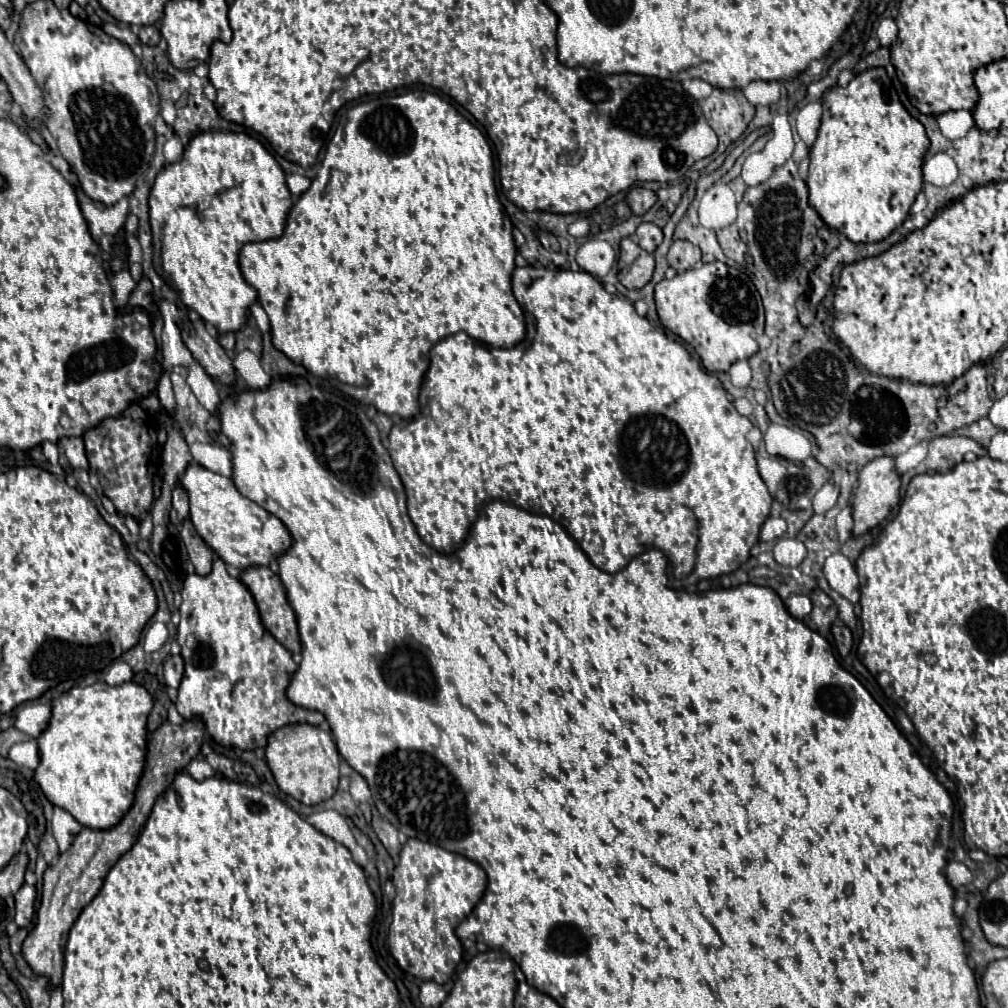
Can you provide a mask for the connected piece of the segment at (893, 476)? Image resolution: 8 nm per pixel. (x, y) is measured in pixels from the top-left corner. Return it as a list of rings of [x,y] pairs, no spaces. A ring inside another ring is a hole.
[[[881,456],[871,460],[865,468],[859,472],[859,486],[855,488],[855,500],[853,506],[853,536],[863,534],[869,528],[879,526],[893,510],[893,504],[899,504],[899,488],[901,488],[901,476],[895,470],[895,458],[893,456]]]

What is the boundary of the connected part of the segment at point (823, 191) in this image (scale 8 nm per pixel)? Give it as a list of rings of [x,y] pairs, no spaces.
[[[869,68],[857,74],[849,86],[833,86],[823,98],[823,118],[815,144],[811,146],[811,166],[807,176],[811,208],[819,212],[821,220],[843,232],[851,242],[879,242],[885,240],[909,214],[915,196],[923,188],[923,158],[929,140],[925,128],[899,102],[891,80],[883,68]]]

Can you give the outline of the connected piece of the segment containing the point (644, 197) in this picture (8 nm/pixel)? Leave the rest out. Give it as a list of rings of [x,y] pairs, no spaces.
[[[631,188],[627,192],[627,204],[631,208],[633,214],[645,214],[653,204],[657,202],[657,196],[653,190],[647,190],[647,188]]]

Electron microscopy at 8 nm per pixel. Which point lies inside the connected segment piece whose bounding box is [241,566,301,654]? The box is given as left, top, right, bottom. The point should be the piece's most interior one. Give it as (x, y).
(277, 616)

